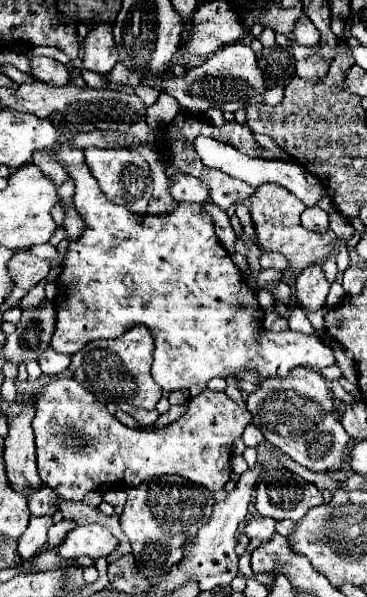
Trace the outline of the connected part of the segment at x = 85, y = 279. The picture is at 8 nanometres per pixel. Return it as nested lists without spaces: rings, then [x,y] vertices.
[[[63,140],[57,156],[75,182],[73,202],[87,228],[77,242],[69,244],[69,254],[63,260],[63,272],[57,278],[57,326],[51,340],[51,348],[55,352],[73,356],[91,340],[115,338],[135,324],[143,324],[151,330],[155,345],[151,376],[165,392],[187,390],[193,384],[209,382],[215,376],[237,376],[257,384],[269,376],[287,376],[289,370],[297,366],[321,370],[335,364],[333,350],[315,334],[259,332],[263,312],[257,304],[257,294],[247,282],[243,282],[243,276],[233,266],[231,256],[219,244],[213,232],[213,220],[201,204],[181,202],[173,212],[163,216],[133,214],[105,198],[85,164],[83,150],[75,150],[67,140]]]

